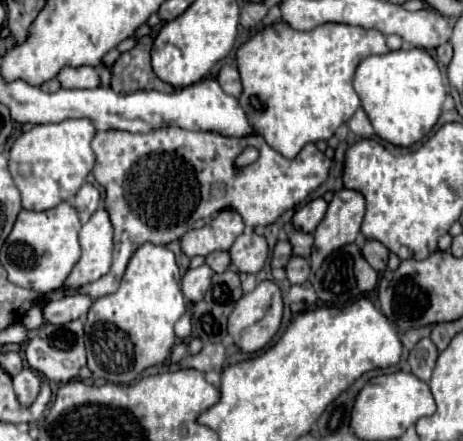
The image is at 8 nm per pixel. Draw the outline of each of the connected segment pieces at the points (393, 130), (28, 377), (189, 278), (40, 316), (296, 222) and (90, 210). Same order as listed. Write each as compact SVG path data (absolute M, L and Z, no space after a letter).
M398 49L366 57L356 69L354 89L376 135L398 147L410 147L430 133L446 97L440 69L424 49Z
M32 369L20 371L16 377L12 377L16 397L22 405L30 405L36 399L36 393L40 391L40 375Z
M208 265L196 267L196 269L188 269L182 277L182 293L186 299L190 299L192 303L200 301L200 297L204 297L204 293L208 291L210 279L212 279L214 271Z
M44 301L36 303L22 319L22 323L28 327L28 329L38 329L42 327L46 321L44 321Z
M320 197L320 199L314 199L310 203L306 203L304 207L300 207L294 217L292 217L292 225L304 233L312 233L318 223L322 221L324 213L326 213L326 201Z
M84 183L80 187L80 191L76 193L76 203L74 203L78 215L80 215L80 221L86 223L100 207L100 191L90 185L90 183Z

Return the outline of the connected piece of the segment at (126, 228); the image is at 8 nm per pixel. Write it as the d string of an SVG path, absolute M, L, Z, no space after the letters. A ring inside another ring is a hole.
M182 127L152 129L150 133L136 133L136 135L128 131L118 131L118 129L96 131L92 139L92 149L96 153L96 165L92 169L92 175L98 181L98 185L106 189L104 209L108 211L112 227L114 227L114 261L112 261L110 271L98 281L88 283L78 289L78 293L86 293L92 299L104 297L118 289L120 279L126 271L126 265L140 245L144 243L168 245L170 241L182 239L190 229L208 225L224 209L240 213L244 219L244 225L248 227L270 225L284 211L302 203L314 189L318 189L326 181L330 165L332 165L332 161L314 143L306 145L298 153L298 157L286 159L284 155L274 151L260 135L236 139L236 137L222 137L218 133L186 131ZM248 147L256 147L260 151L260 157L250 165L236 167L236 157Z

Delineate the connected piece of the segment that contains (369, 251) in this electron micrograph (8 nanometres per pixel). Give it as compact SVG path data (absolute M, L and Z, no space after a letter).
M366 241L362 253L364 253L364 259L372 265L372 269L376 269L378 273L386 271L386 267L388 267L388 255L390 253L388 253L388 249L382 243L378 243L378 241Z

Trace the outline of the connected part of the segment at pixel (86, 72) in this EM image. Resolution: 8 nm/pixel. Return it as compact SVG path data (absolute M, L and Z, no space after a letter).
M66 67L58 73L58 81L64 89L96 89L100 87L100 75L94 67Z

